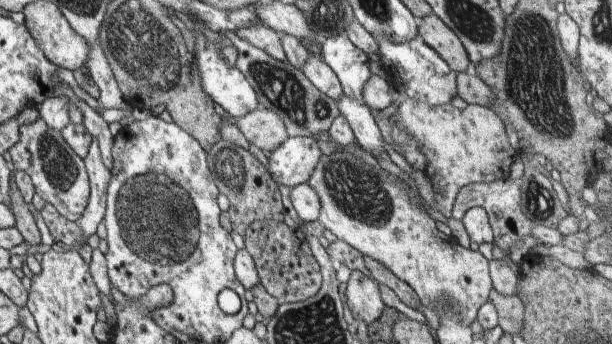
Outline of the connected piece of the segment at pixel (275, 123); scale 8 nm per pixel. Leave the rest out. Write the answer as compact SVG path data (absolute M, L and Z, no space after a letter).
M260 107L233 121L238 122L249 143L254 143L262 151L272 153L289 138L285 123L270 109Z

